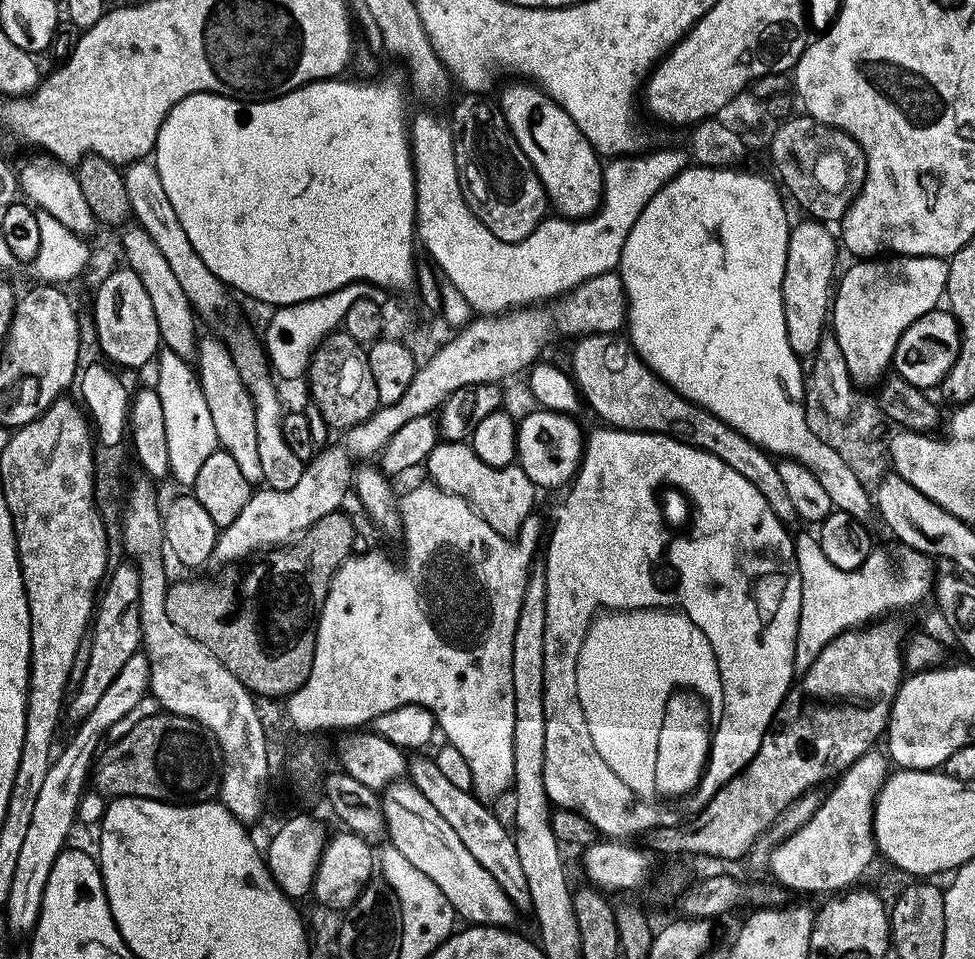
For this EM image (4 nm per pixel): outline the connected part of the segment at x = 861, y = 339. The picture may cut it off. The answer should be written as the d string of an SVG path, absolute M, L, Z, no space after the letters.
M938 256L860 258L842 276L843 272L830 301L830 332L842 348L852 383L875 385L889 371L903 331L935 309L947 293L948 260Z

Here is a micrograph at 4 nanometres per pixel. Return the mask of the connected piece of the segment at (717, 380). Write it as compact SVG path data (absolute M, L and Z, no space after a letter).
M689 166L677 174L669 184L662 186L662 190L658 190L658 194L654 194L654 198L650 198L650 202L646 202L642 214L638 214L638 222L634 222L630 234L626 237L626 246L622 246L622 258L618 265L618 271L624 283L624 291L628 293L627 339L633 350L642 358L644 365L655 376L660 376L682 398L694 402L707 415L717 416L738 434L742 434L747 440L754 442L761 450L773 457L796 460L802 466L806 466L806 470L810 470L810 474L814 474L814 478L818 478L818 482L822 482L826 494L830 494L830 502L835 511L850 514L861 522L867 521L867 516L873 515L874 512L873 497L854 476L854 471L850 470L845 462L842 462L841 455L836 454L826 442L816 438L807 426L806 410L804 409L806 372L804 368L800 369L801 357L796 356L794 350L790 350L790 342L786 339L786 314L782 310L782 274L786 274L786 250L790 231L790 219L788 220L788 212L784 209L785 197L782 195L781 189L775 183L772 185L766 177L759 176L756 172L740 171L744 170L739 167Z

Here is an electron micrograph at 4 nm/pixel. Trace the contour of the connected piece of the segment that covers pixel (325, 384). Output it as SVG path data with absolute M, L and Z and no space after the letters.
M342 330L329 331L316 345L316 351L312 353L306 369L307 380L308 392L321 418L332 428L350 429L370 419L381 407L378 389L374 386L374 374L370 374L365 345L354 342L354 338Z

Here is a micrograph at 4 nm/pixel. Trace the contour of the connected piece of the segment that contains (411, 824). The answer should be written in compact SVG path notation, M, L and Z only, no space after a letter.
M401 778L396 783L388 785L380 796L380 806L384 811L387 839L392 839L389 840L391 847L396 848L398 854L402 854L402 858L406 858L406 862L410 862L410 866L422 870L422 874L426 874L426 878L430 878L430 882L434 882L434 886L438 886L438 890L442 890L442 894L446 894L450 906L456 911L456 915L461 921L472 926L494 928L508 928L515 925L512 923L516 920L518 909L506 894L506 890L502 890L502 886L498 886L498 882L494 882L494 877L472 857L470 850L466 850L466 845L458 839L458 834L454 834L454 829L443 820L438 814L438 810L434 810L433 804L412 783Z

